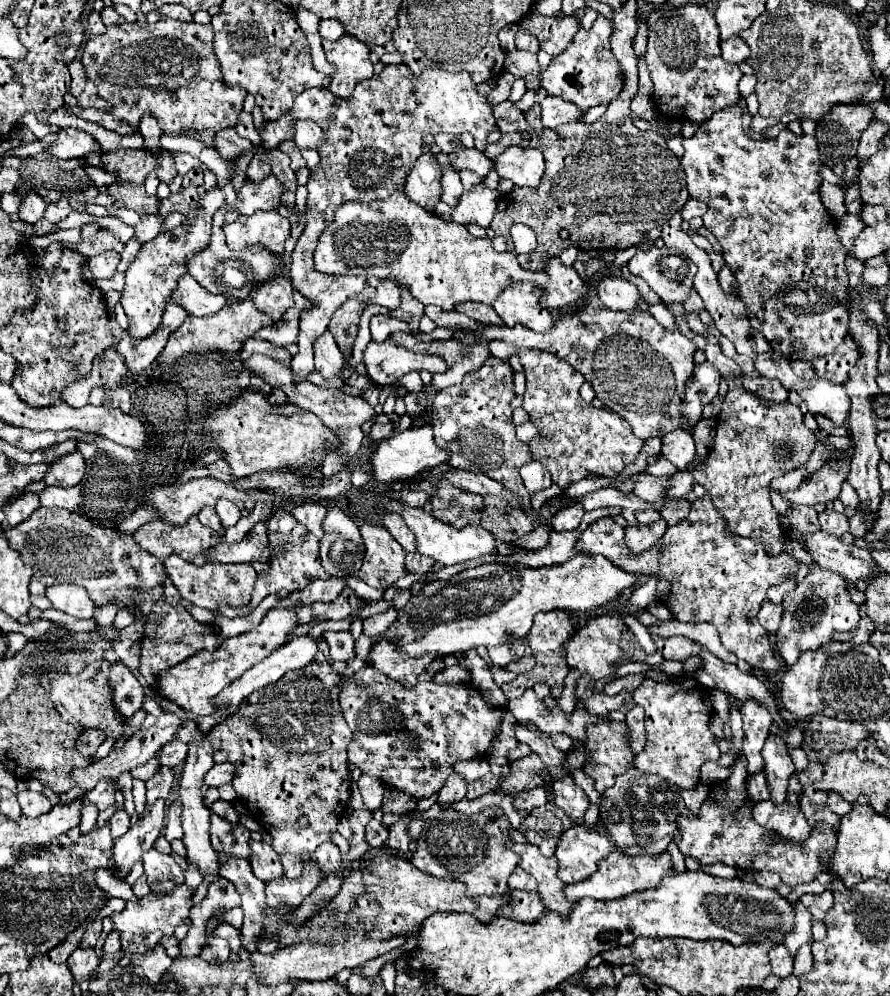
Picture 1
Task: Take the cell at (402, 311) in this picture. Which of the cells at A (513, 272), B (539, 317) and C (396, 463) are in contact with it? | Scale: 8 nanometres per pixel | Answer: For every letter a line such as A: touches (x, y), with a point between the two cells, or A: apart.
A: touches (412, 294)
B: apart
C: apart

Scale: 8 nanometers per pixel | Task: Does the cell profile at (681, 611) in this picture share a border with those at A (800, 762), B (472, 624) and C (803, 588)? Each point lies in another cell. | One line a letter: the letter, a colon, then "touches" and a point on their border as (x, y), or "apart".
A: apart
B: touches (610, 562)
C: touches (782, 659)

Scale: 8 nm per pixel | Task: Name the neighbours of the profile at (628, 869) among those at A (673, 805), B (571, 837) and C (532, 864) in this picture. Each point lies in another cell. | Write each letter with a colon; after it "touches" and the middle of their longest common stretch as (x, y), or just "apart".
A: touches (639, 854)
B: touches (595, 872)
C: touches (566, 895)

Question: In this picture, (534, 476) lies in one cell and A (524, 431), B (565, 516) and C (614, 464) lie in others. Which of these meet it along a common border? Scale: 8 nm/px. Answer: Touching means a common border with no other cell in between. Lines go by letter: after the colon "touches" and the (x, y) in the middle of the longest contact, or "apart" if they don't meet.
A: apart
B: apart
C: touches (546, 468)

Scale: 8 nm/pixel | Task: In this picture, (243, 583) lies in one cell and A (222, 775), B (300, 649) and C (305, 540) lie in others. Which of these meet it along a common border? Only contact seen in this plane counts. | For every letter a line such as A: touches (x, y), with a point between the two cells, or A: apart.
A: apart
B: apart
C: touches (243, 606)

